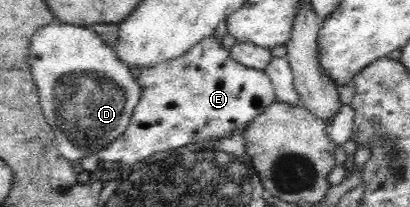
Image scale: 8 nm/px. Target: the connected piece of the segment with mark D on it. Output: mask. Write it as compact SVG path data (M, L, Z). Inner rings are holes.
M53 20L53 24L39 28L31 38L28 61L42 111L56 135L58 150L65 159L81 161L85 156L104 150L113 140L125 133L133 108L141 98L141 85L138 79L131 75L127 64L115 55L115 50L109 48L93 30Z

